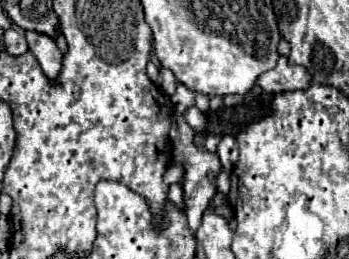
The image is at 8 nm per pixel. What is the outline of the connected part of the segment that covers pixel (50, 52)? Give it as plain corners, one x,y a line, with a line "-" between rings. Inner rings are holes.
26,32
26,40
30,46
30,52
38,58
44,74
50,80
54,80
60,72
60,60
62,60
62,52
58,50
54,38
44,36
40,32

